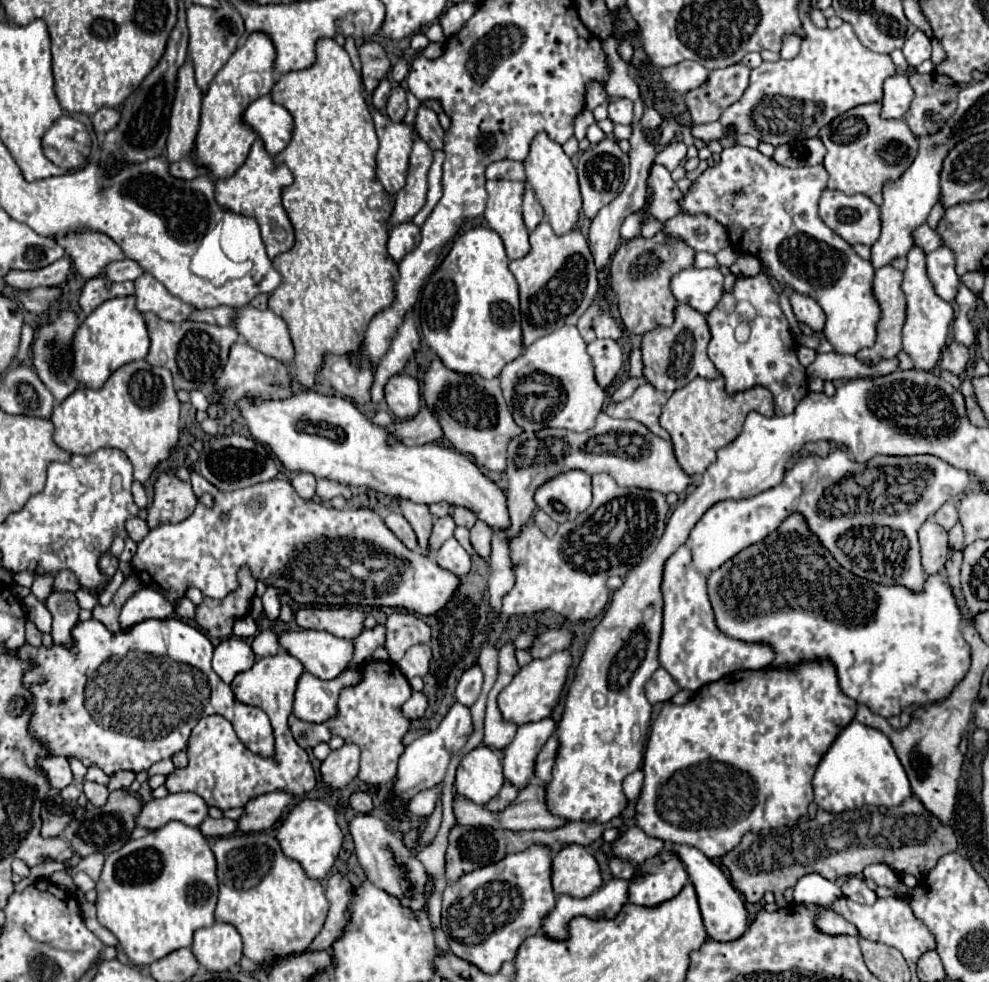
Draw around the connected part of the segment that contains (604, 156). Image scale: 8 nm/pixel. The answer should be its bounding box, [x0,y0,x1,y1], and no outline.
[577,139,625,219]

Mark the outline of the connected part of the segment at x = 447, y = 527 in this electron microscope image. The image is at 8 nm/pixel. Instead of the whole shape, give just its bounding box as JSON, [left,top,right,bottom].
[429,515,455,555]

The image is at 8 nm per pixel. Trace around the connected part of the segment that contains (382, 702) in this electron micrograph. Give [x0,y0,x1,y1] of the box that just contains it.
[289,661,411,785]

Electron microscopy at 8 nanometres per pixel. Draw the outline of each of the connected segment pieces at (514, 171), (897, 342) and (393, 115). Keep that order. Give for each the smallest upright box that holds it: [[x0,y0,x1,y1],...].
[[487,161,525,183],[857,265,907,365],[387,85,407,121]]

